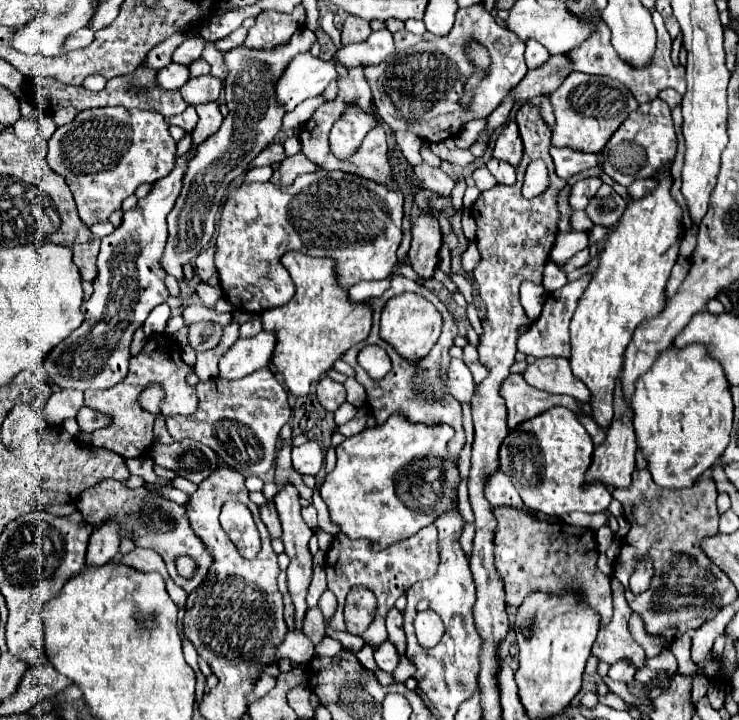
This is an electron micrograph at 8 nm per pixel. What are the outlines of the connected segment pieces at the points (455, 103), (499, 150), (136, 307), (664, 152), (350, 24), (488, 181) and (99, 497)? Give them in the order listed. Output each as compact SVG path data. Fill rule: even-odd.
M484 5L458 9L456 23L446 37L436 37L432 33L414 35L402 29L394 33L394 45L400 51L384 59L384 67L378 77L376 65L368 65L364 69L366 81L372 87L376 111L392 131L412 131L428 143L454 137L462 125L472 119L486 119L502 103L504 95L508 95L508 91L520 83L524 71L528 71L524 63L524 43L520 43L512 33L504 31L504 27L494 21ZM470 41L476 41L488 49L490 71L480 81L480 87L472 91L468 107L464 107L462 97L466 93L468 79L476 71L466 53L466 45Z
M508 121L506 127L500 131L500 135L496 139L494 157L516 167L520 163L520 159L522 159L522 149L524 147L522 147L522 139L520 139L516 121Z
M194 151L186 153L184 157L176 159L176 167L174 171L164 177L158 179L150 193L142 199L138 199L136 207L126 211L122 217L120 227L114 229L112 235L102 239L100 245L100 255L98 255L98 275L94 279L94 293L88 301L82 303L82 315L84 315L84 323L78 327L76 333L72 333L68 339L64 339L64 343L60 343L56 349L50 351L50 355L44 361L44 367L50 375L50 379L62 387L62 389L108 389L112 385L116 385L120 379L124 379L124 375L128 373L128 361L130 361L130 341L132 335L138 327L142 327L142 323L146 321L148 313L164 303L168 299L168 289L164 285L164 269L160 267L160 253L164 251L164 243L168 239L168 229L166 229L166 217L172 211L174 203L176 203L176 195L180 193L180 179L184 175L184 167L188 163L188 159L192 159Z
M654 99L642 103L636 111L632 111L628 119L620 125L620 129L612 135L612 139L606 143L602 155L602 169L616 183L628 187L628 183L636 179L652 177L654 171L660 169L660 165L670 163L674 157L676 157L676 133L670 107L664 101Z
M348 15L342 25L342 45L362 43L368 39L370 33L372 33L372 29L366 19L360 19L356 15Z
M486 167L476 169L472 173L472 177L474 177L474 181L476 181L476 185L478 185L480 191L486 191L486 189L490 189L496 183L496 179L490 175L490 171Z
M106 479L102 483L98 483L96 487L88 487L86 491L82 491L80 499L76 501L76 507L92 527L102 527L102 525L114 521L120 525L120 531L118 531L120 537L130 537L136 543L136 547L148 547L148 549L158 551L158 555L164 559L164 563L168 567L170 579L176 585L180 585L186 593L192 593L208 577L208 569L212 565L212 555L206 549L206 545L200 541L200 537L192 531L186 507L164 499L158 491L146 489L146 487L130 489L120 481ZM182 553L194 557L198 563L194 579L180 577L174 567L174 559Z

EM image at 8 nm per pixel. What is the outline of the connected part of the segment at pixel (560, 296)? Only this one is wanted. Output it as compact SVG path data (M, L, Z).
M590 275L580 277L578 281L572 281L568 285L564 285L558 291L548 293L546 305L542 315L532 323L532 327L518 339L518 351L522 351L524 355L534 355L534 357L570 357L570 333L568 333L568 325L570 319L576 311L578 299L584 293L584 289L590 283Z

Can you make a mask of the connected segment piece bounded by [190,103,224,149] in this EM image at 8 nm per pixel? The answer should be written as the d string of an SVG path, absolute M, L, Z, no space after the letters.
M216 103L196 105L196 111L198 111L198 123L196 123L194 131L190 133L192 135L190 149L196 149L202 141L206 141L210 135L214 135L220 129L222 121L224 121L224 117L222 117Z

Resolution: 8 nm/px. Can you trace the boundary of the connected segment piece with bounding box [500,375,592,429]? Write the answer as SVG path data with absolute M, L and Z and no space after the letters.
M508 375L506 381L502 383L500 391L502 391L502 397L506 399L510 429L514 429L516 425L520 425L556 405L562 405L562 407L574 411L576 415L592 413L592 407L588 403L580 403L566 395L552 395L552 393L544 393L544 391L536 391L534 387L528 387L528 383L524 381L522 375Z

